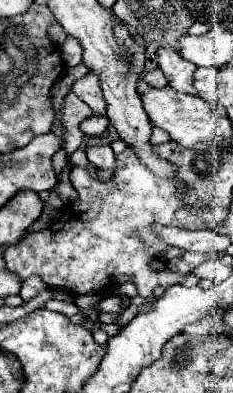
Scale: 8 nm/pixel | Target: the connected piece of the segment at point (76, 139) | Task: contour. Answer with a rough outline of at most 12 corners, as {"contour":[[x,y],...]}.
{"contour":[[68,93],[62,107],[66,159],[80,147],[80,123],[94,111]]}

